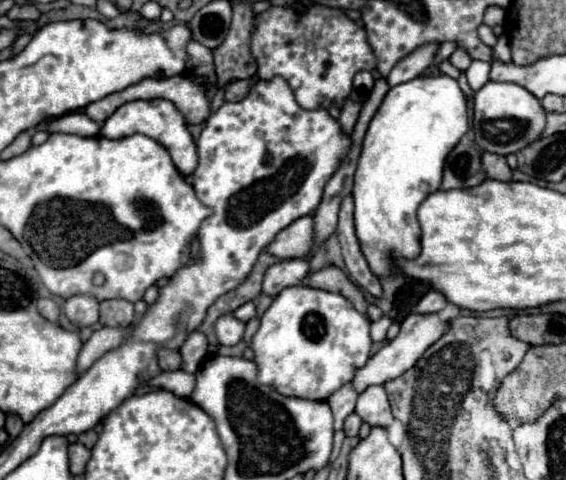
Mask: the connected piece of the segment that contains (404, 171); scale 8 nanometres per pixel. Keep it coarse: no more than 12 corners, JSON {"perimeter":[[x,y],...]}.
{"perimeter":[[445,73],[391,87],[355,171],[375,275],[419,255],[417,207],[469,129]]}

